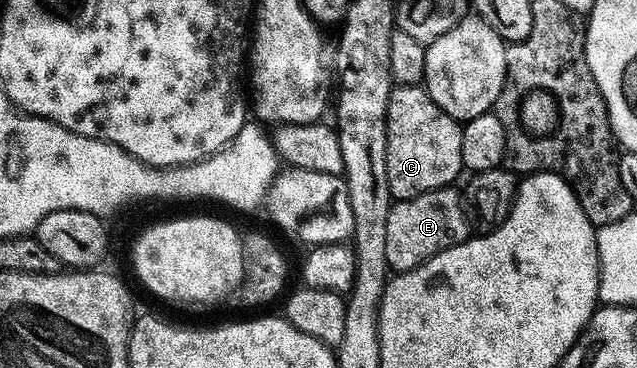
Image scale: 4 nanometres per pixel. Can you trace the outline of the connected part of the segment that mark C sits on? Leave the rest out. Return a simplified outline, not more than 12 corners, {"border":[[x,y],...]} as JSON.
{"border":[[423,89],[387,105],[395,201],[452,186],[462,126]]}

